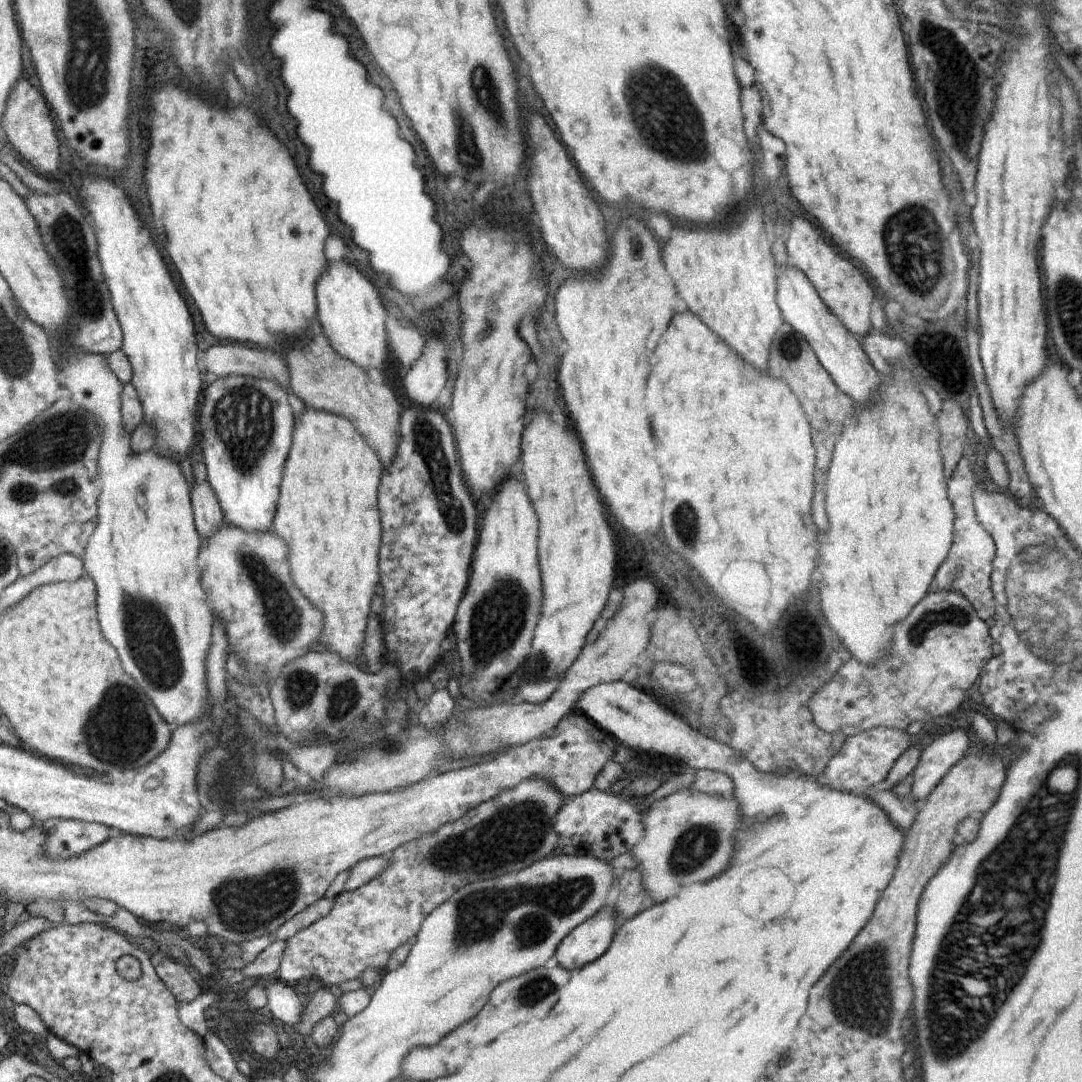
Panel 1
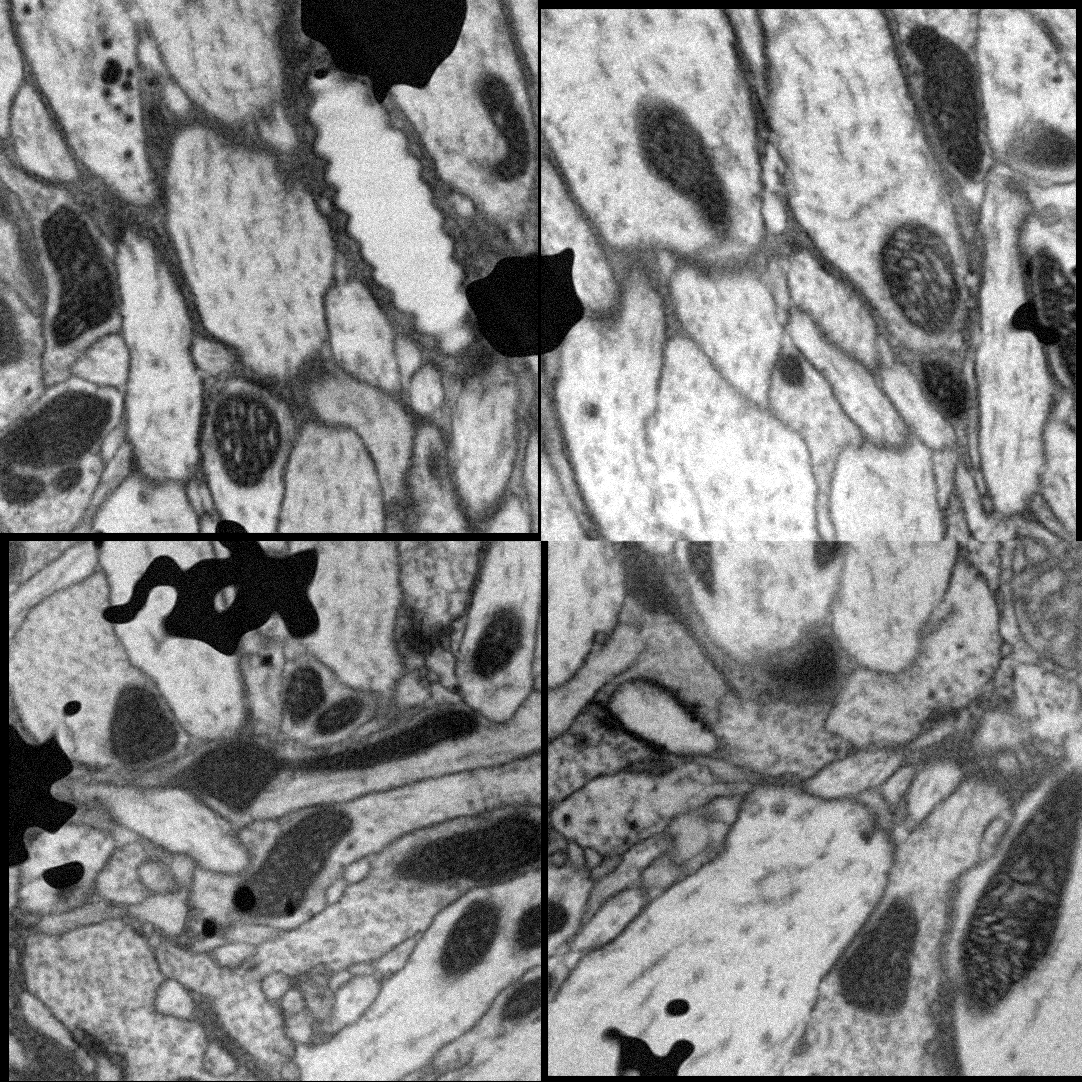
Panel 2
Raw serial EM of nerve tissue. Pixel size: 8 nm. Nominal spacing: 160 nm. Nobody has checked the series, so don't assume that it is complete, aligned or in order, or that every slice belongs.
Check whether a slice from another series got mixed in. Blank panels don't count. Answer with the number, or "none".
none

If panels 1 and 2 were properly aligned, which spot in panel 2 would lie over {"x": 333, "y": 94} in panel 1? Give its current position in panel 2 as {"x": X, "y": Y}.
{"x": 329, "y": 85}

